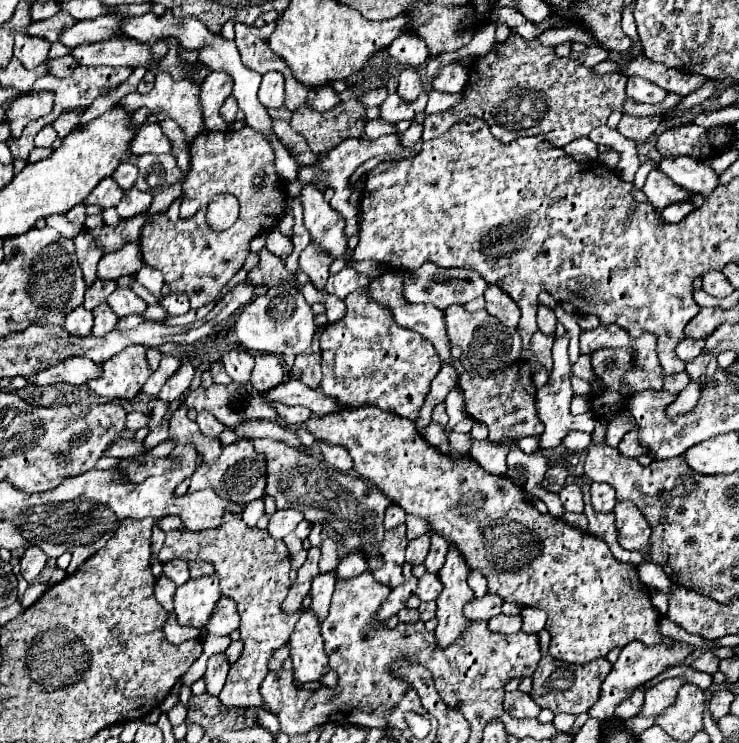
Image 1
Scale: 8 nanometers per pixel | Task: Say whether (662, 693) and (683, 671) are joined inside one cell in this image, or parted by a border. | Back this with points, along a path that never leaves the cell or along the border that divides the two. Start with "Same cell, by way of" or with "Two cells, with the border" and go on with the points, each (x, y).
Two cells, with the border (646, 691), (654, 687), (654, 685), (657, 685), (658, 683), (665, 681), (666, 679), (673, 679), (674, 677), (684, 677), (687, 683)

